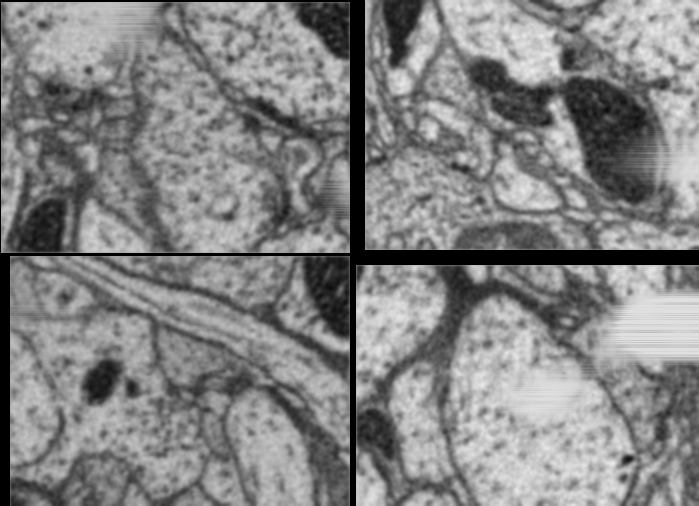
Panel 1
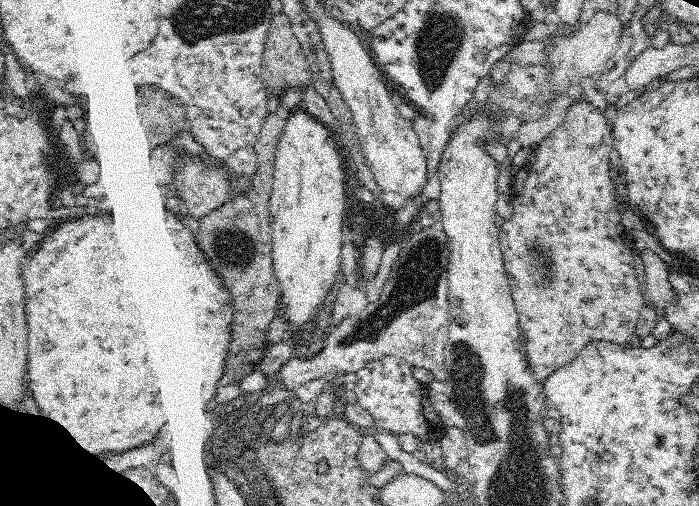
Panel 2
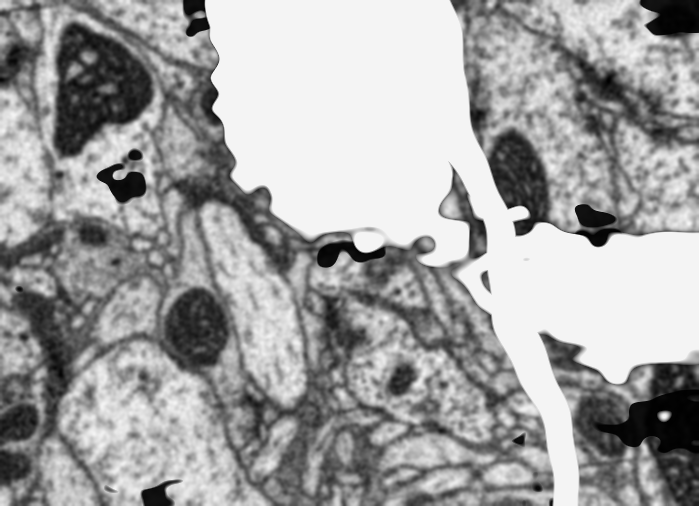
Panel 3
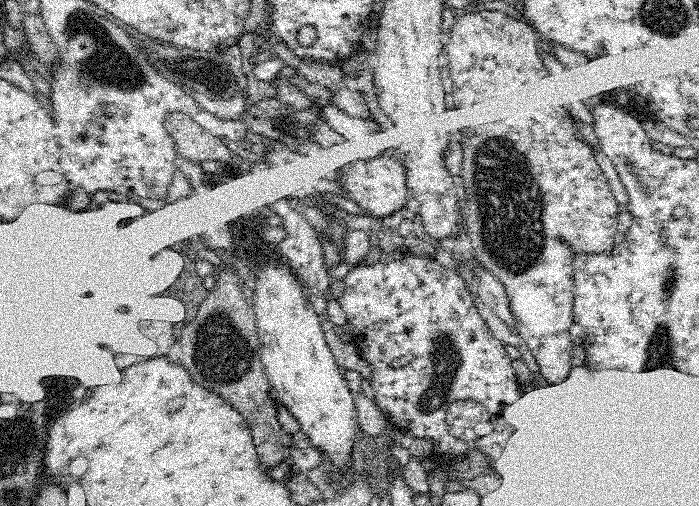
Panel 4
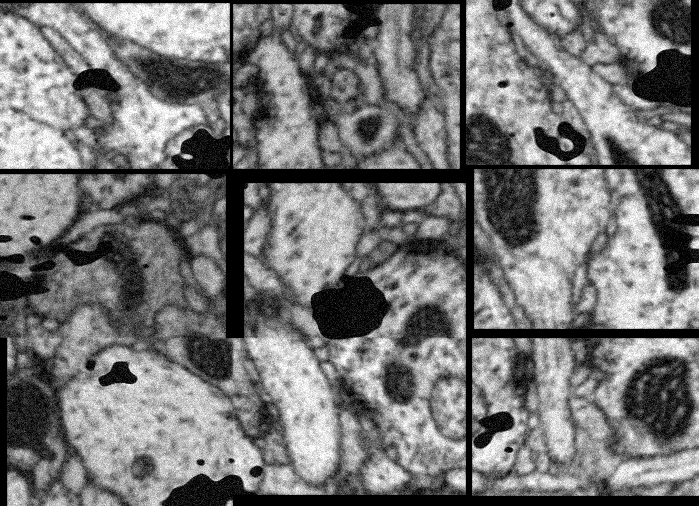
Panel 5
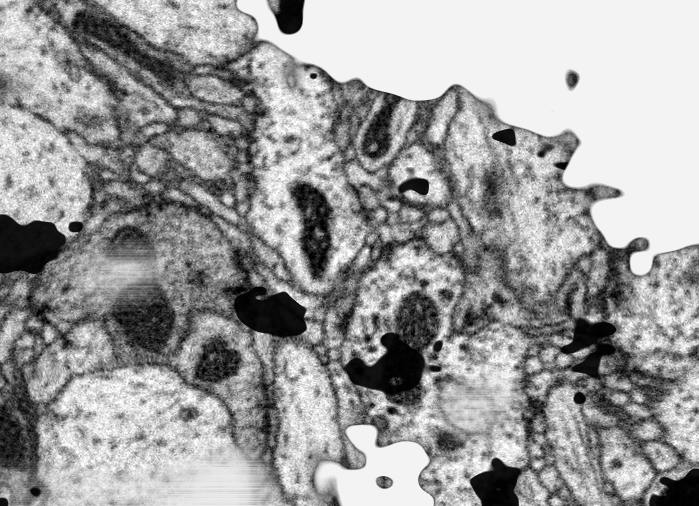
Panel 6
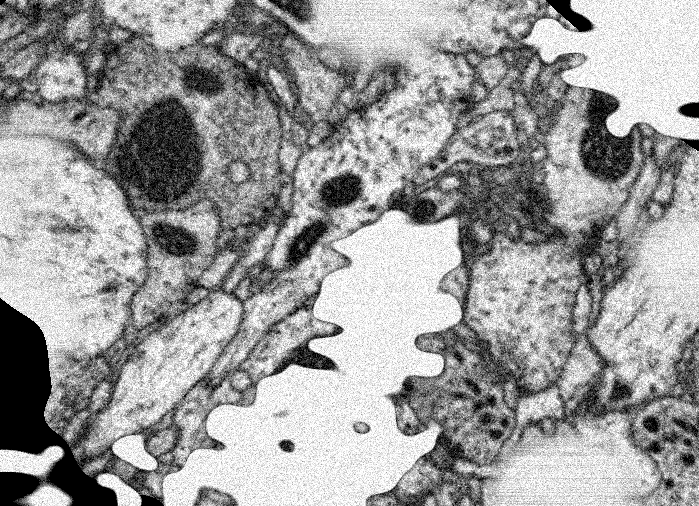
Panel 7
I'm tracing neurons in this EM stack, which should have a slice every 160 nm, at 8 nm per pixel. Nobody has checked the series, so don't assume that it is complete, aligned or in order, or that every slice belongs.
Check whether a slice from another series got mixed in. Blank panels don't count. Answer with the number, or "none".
none

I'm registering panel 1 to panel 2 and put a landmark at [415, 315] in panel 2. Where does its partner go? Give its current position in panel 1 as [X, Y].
[413, 44]

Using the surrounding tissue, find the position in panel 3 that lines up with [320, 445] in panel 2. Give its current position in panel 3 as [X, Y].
[361, 453]

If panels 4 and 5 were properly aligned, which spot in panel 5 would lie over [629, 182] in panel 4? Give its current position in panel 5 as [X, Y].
[610, 153]

